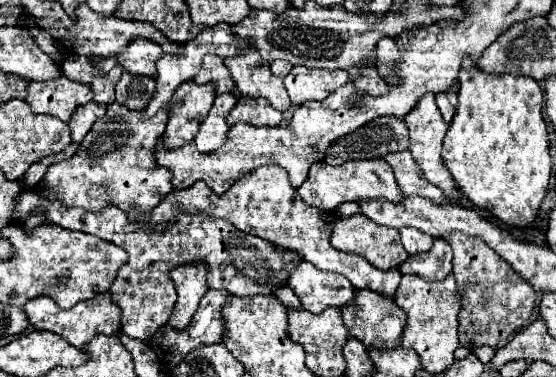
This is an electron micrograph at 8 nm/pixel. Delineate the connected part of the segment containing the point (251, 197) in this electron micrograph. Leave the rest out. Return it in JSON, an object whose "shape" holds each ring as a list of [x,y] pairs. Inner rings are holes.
{"shape":[[[260,167],[248,175],[244,175],[240,181],[236,181],[230,191],[226,191],[224,195],[216,195],[214,191],[208,191],[208,187],[204,183],[194,183],[188,189],[174,189],[172,195],[166,195],[166,199],[162,199],[156,205],[156,211],[148,213],[148,215],[128,215],[130,221],[146,221],[150,225],[156,225],[156,229],[164,229],[168,227],[168,223],[176,221],[178,211],[184,213],[204,213],[204,215],[212,215],[212,217],[224,217],[228,219],[236,229],[244,231],[244,233],[252,233],[258,235],[278,247],[284,249],[292,249],[292,251],[300,251],[300,255],[310,261],[314,267],[322,269],[322,271],[334,271],[344,275],[346,279],[350,279],[350,283],[356,289],[372,289],[380,295],[386,297],[394,297],[396,289],[402,281],[402,273],[398,269],[390,269],[390,271],[380,271],[376,267],[372,267],[366,259],[360,259],[360,255],[348,255],[348,253],[340,253],[330,245],[330,233],[332,233],[332,223],[336,221],[334,215],[330,215],[328,211],[316,209],[316,207],[308,207],[302,203],[302,199],[296,195],[296,189],[290,185],[288,175],[282,167]]]}

